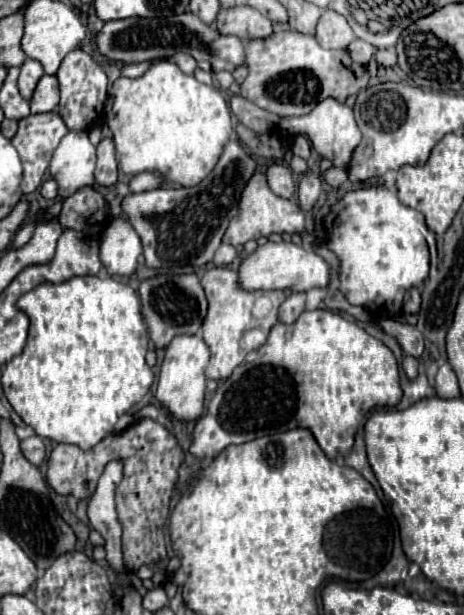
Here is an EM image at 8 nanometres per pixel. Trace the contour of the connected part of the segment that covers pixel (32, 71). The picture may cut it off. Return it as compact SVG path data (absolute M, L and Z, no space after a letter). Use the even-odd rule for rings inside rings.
M26 58L24 64L20 66L20 78L18 78L18 88L20 88L20 94L30 100L32 98L32 92L38 84L38 80L44 76L44 68L42 64L38 64L38 60L30 60Z

